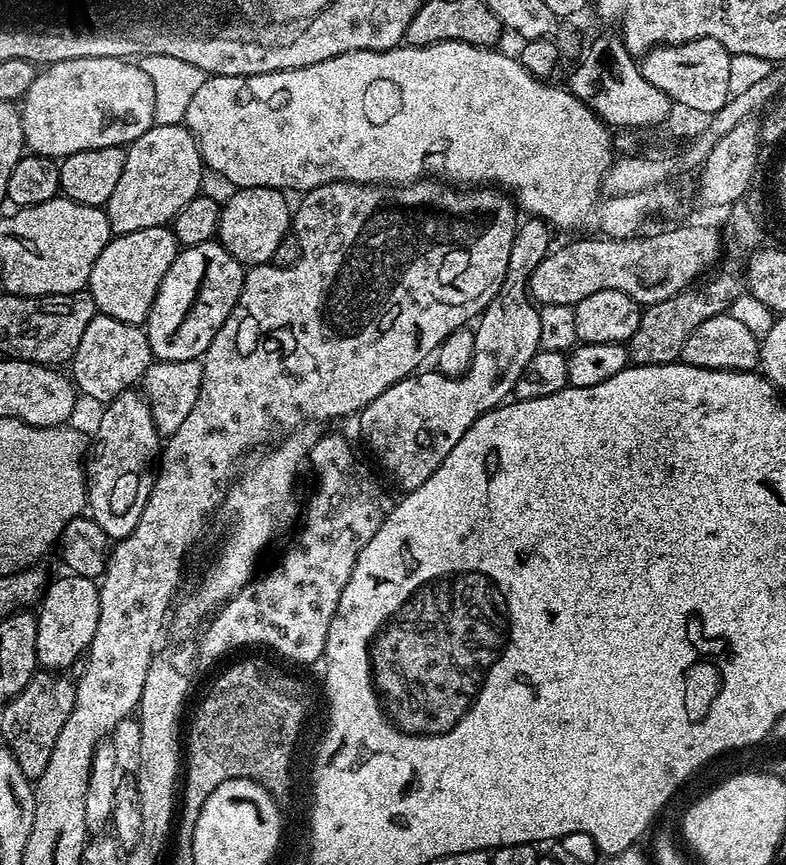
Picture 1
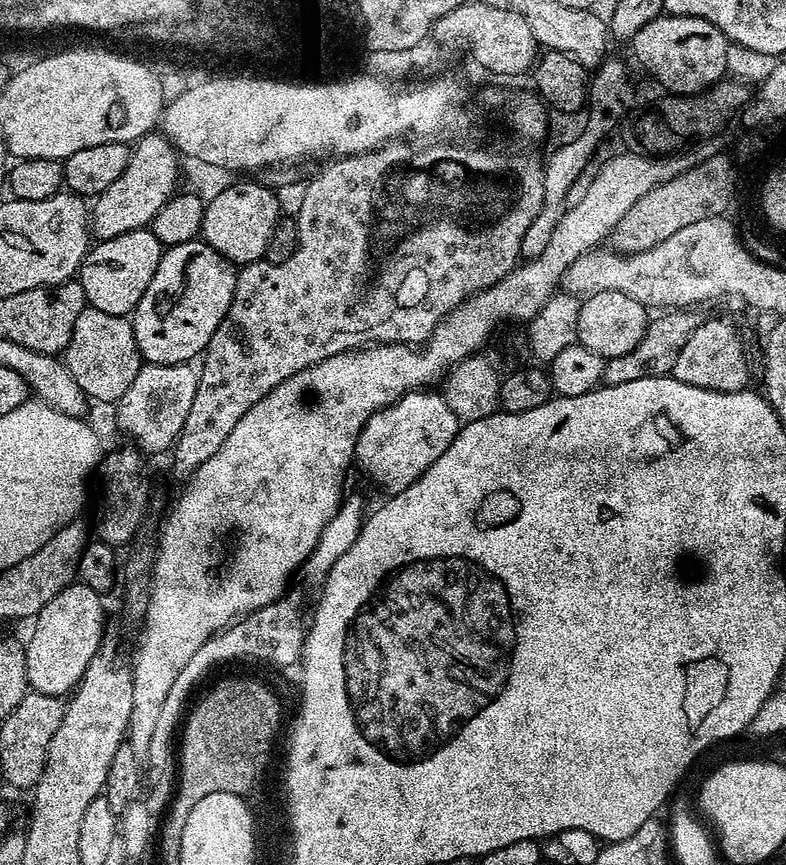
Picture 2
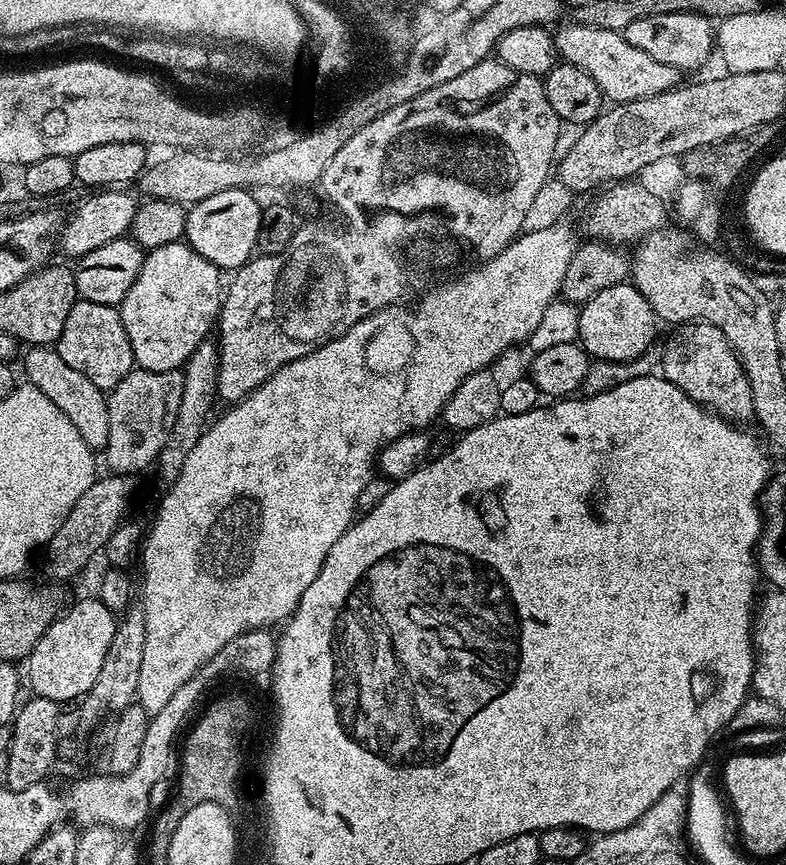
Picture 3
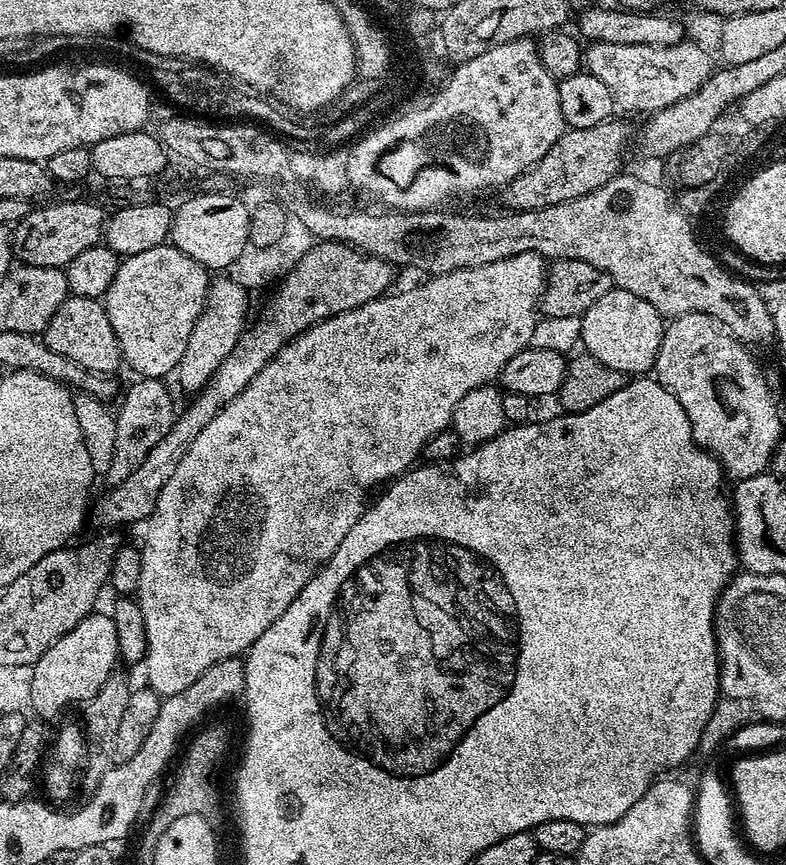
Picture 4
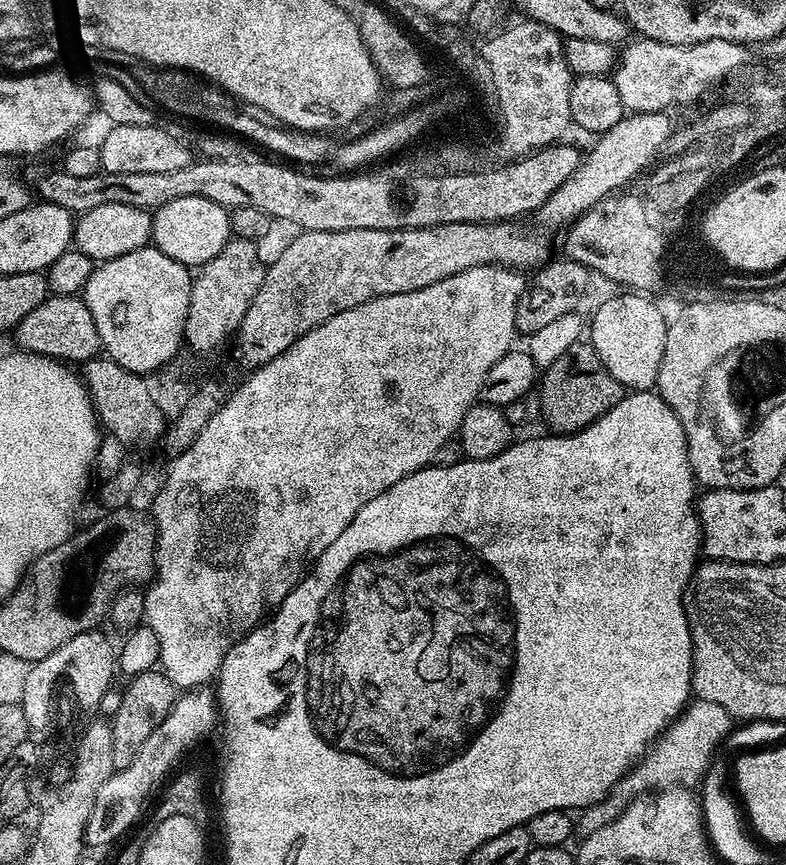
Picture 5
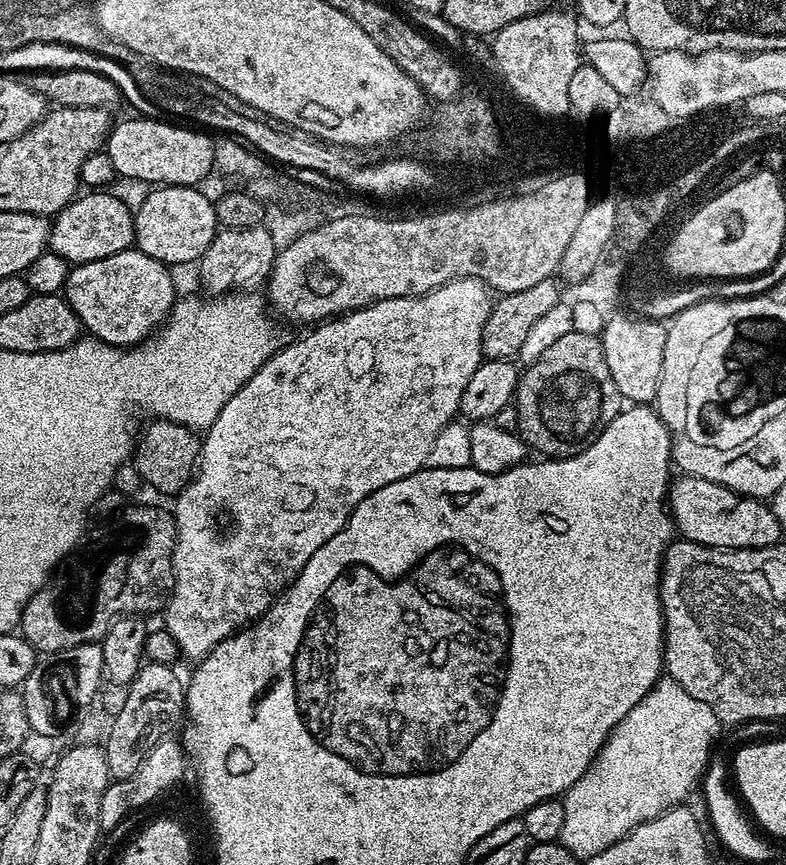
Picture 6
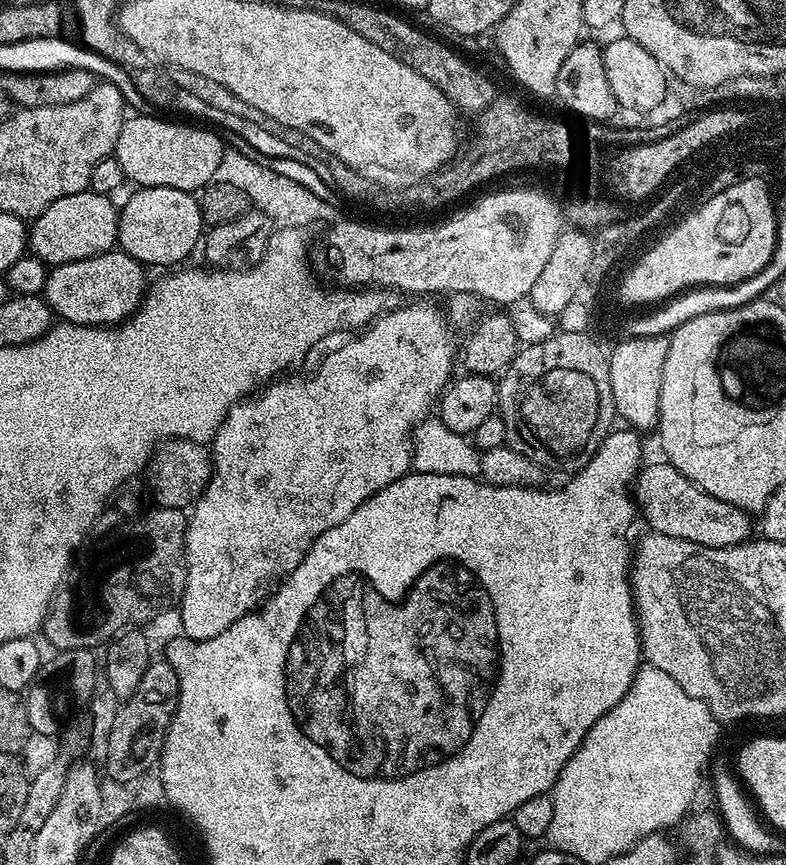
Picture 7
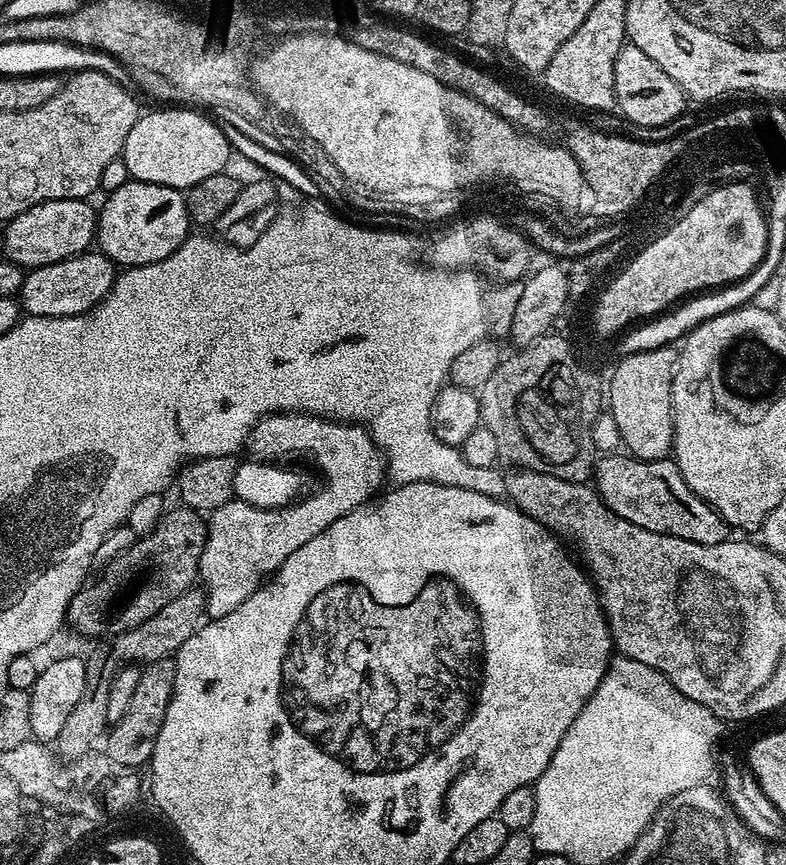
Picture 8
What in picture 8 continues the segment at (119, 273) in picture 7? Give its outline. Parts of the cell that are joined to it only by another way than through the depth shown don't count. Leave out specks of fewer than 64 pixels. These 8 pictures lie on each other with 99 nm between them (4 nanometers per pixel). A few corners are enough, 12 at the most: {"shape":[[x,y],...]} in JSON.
{"shape":[[89,250],[25,275],[30,316],[73,316],[112,288],[117,265]]}

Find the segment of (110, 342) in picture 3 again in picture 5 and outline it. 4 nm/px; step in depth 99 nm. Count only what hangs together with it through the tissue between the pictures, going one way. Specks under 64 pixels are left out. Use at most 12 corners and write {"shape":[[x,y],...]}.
{"shape":[[79,295],[54,296],[14,329],[15,347],[61,362],[99,357]]}

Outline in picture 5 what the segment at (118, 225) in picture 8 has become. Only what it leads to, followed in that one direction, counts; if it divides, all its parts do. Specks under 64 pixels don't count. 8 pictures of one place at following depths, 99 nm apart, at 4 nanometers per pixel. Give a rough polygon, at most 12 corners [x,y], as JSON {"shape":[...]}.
{"shape":[[174,198],[152,213],[151,243],[189,266],[233,239],[229,209]]}

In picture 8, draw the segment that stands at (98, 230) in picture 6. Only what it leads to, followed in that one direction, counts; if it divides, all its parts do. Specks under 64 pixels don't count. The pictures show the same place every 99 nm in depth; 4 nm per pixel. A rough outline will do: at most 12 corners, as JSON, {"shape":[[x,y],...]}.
{"shape":[[88,200],[30,206],[3,225],[3,255],[25,270],[93,247]]}

